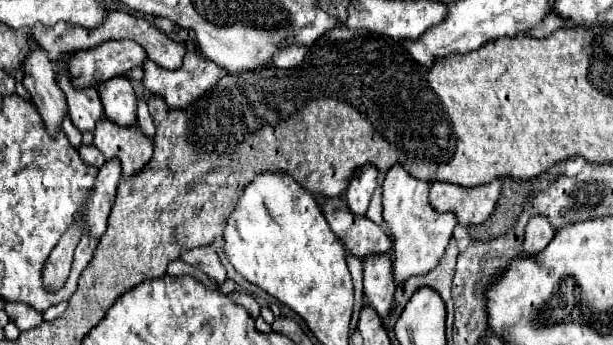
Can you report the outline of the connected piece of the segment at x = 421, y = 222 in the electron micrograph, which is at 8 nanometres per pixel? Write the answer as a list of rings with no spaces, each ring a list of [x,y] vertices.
[[[395,164],[383,182],[383,220],[393,238],[393,276],[403,282],[411,276],[425,274],[441,260],[453,228],[457,224],[453,214],[439,214],[429,204],[429,182],[409,176],[401,164]]]

